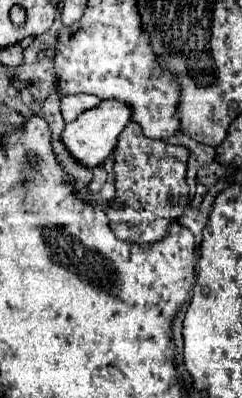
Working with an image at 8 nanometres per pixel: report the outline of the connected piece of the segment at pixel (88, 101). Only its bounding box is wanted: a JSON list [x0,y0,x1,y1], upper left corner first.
[61,94,101,122]

